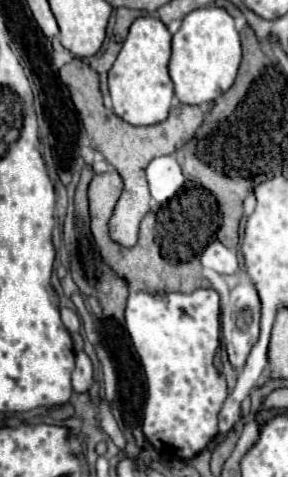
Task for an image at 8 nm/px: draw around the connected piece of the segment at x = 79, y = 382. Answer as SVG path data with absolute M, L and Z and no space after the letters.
M78 352L76 354L76 368L72 372L72 386L74 392L88 392L88 388L94 382L94 368L92 368L92 360L88 358L86 352Z

